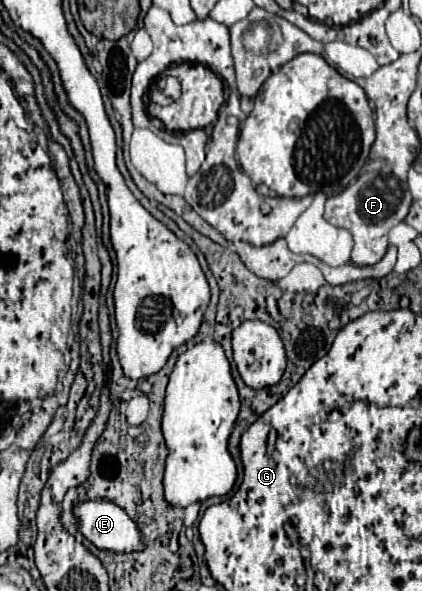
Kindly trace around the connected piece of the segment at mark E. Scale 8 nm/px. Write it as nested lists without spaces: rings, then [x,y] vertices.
[[[93,498],[93,500],[81,500],[73,504],[73,514],[77,518],[77,530],[99,550],[107,550],[113,554],[131,554],[141,552],[147,548],[141,530],[137,528],[135,520],[129,518],[129,514],[117,506],[115,502],[107,498]]]

